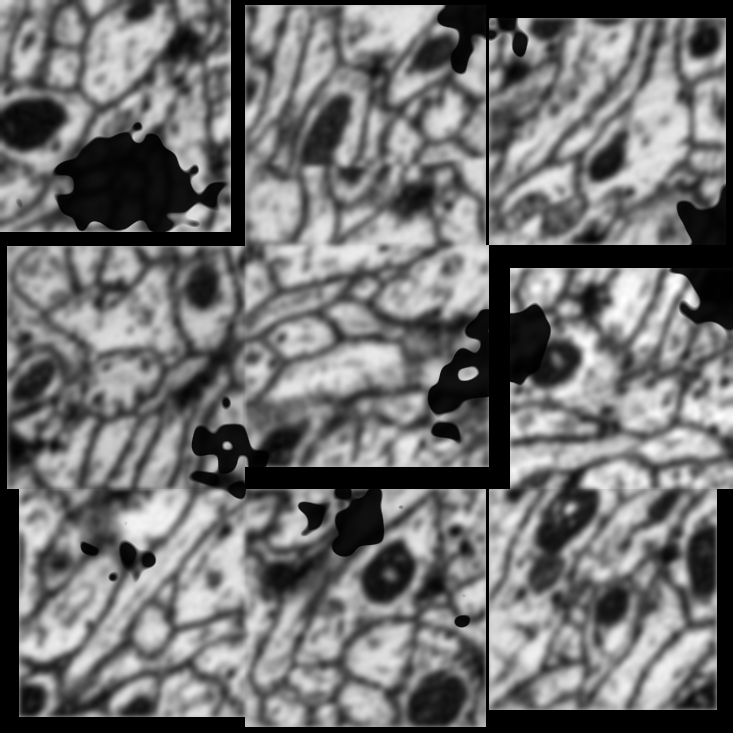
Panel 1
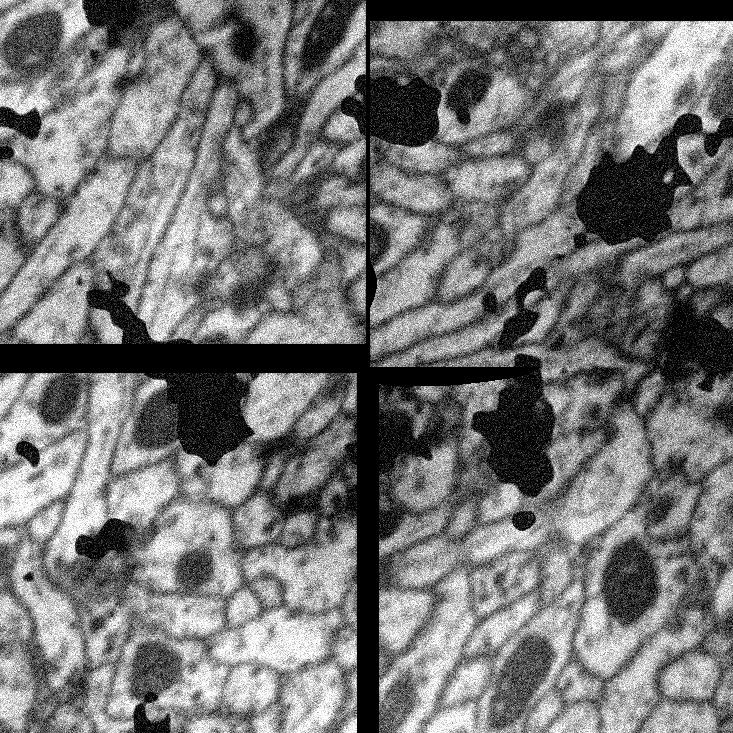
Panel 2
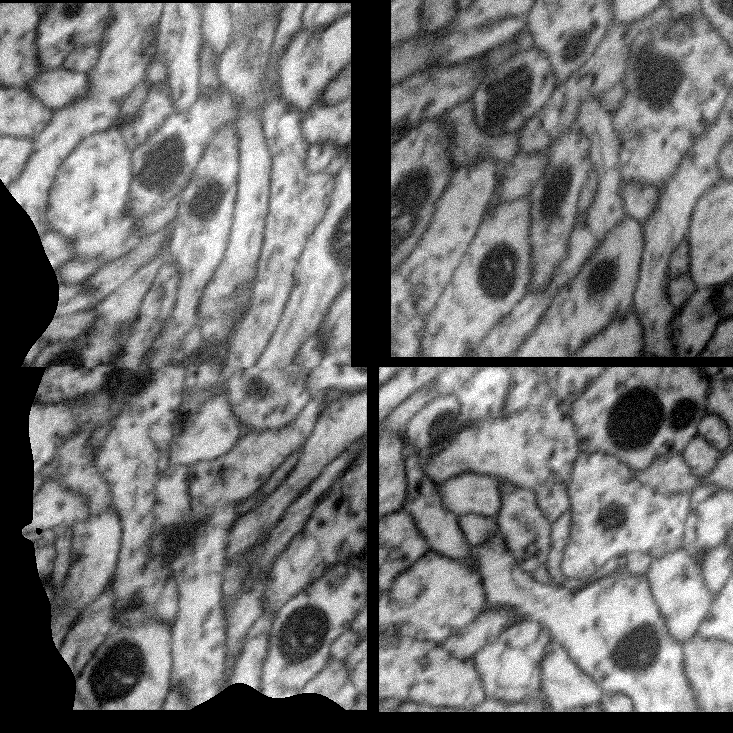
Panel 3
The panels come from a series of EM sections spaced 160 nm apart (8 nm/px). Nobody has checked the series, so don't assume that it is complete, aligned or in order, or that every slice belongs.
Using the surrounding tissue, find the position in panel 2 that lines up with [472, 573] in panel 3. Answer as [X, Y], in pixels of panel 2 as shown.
[10, 708]

